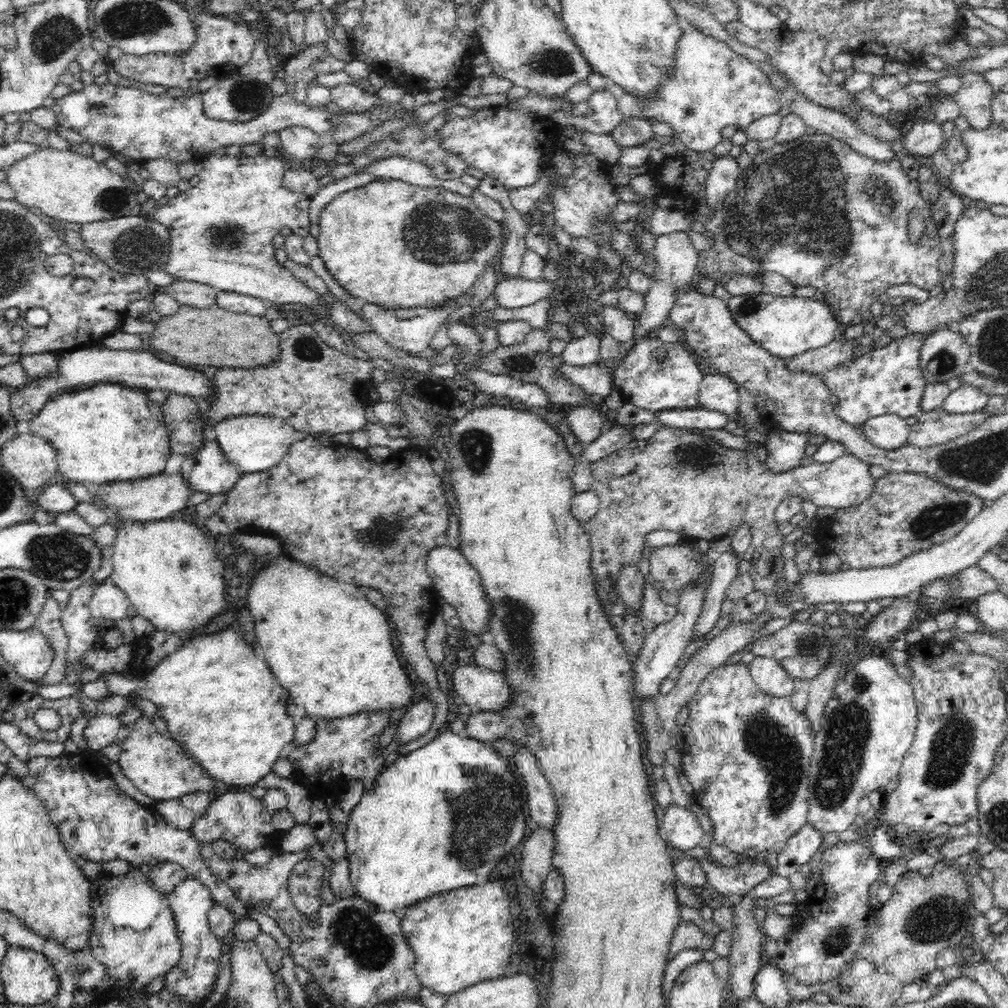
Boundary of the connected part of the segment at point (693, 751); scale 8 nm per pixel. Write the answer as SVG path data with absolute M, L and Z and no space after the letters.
M743 662L722 665L709 672L708 676L704 677L704 680L694 693L688 707L690 707L690 712L688 712L686 722L689 729L684 732L682 771L692 784L692 787L694 787L692 799L702 807L704 813L712 821L714 842L718 846L728 848L731 852L743 856L745 860L763 859L767 852L770 851L774 851L777 854L780 853L787 846L787 841L793 835L796 835L796 832L799 832L807 822L809 784L811 782L809 773L815 742L815 732L810 727L808 717L806 717L805 713L798 712L788 697L770 696L762 692L756 681L752 678L748 665Z

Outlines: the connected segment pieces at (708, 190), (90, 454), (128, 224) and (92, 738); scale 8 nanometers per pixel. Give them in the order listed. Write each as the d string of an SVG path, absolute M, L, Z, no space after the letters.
M731 155L715 158L705 180L705 199L710 216L720 208L720 204L735 189L739 178L738 161Z
M97 383L95 386L92 385L85 390L68 390L66 392L62 392L62 394L57 395L55 398L49 399L49 401L44 405L44 408L41 408L40 412L37 412L37 415L31 419L32 420L29 421L30 432L36 436L44 438L48 443L52 444L57 452L59 474L70 482L94 482L94 484L104 485L105 483L124 482L154 476L162 472L166 461L172 453L168 430L164 423L164 415L161 406L150 400L145 390L127 387L126 385L120 385L119 383Z
M147 215L119 216L79 225L85 246L91 248L96 258L104 261L110 269L124 274L145 275L149 270L161 270L170 258L170 233L166 225Z
M99 713L91 717L84 728L88 748L93 753L100 752L105 746L116 743L121 724L118 716Z

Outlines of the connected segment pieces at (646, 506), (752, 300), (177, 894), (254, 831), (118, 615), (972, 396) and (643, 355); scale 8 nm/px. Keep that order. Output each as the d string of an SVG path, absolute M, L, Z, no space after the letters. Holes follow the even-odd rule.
M664 426L664 428L659 428L658 431L648 438L648 440L632 440L627 446L616 450L616 452L611 452L608 456L604 458L595 460L591 462L590 468L593 472L593 483L591 490L598 495L599 498L599 509L596 511L596 514L588 520L588 522L582 524L584 530L590 535L590 546L592 547L592 560L590 560L591 570L594 572L596 580L600 583L600 586L604 588L604 598L613 605L616 602L619 602L619 592L617 591L616 581L618 579L619 573L628 566L628 564L638 564L640 558L642 558L642 552L644 552L644 546L646 541L646 534L652 532L653 530L672 530L672 532L677 532L683 538L688 540L708 540L714 541L725 536L725 533L729 528L738 528L742 522L748 525L748 528L751 530L752 542L750 548L754 549L758 553L758 557L752 561L752 568L750 568L750 577L754 579L753 581L753 590L761 590L764 594L774 594L774 588L778 584L779 580L785 578L784 575L784 557L782 556L782 546L784 546L784 535L780 534L780 531L777 527L777 522L775 521L775 512L778 504L786 496L799 496L803 501L813 502L817 507L821 506L822 508L848 508L862 504L868 496L870 496L875 478L870 475L871 465L866 464L863 460L856 458L853 454L844 454L840 458L836 458L829 463L818 463L816 461L811 462L807 465L796 465L796 468L790 469L788 472L779 472L770 471L768 465L765 462L760 463L760 460L756 457L756 454L750 453L750 451L741 451L740 449L732 449L724 447L722 444L719 444L717 440L711 440L707 436L697 436L693 434L691 430L672 428Z
M752 292L732 296L727 300L727 304L736 325L742 328L752 341L772 356L784 360L833 342L839 337L843 327L832 307L824 304L821 298L773 296L769 293Z
M189 876L167 894L173 911L176 928L182 943L181 957L176 966L165 974L164 989L175 994L177 1000L197 1004L215 988L222 956L222 940L216 937L208 925L209 911L215 904L212 893L199 880Z
M226 792L217 800L212 800L207 812L192 824L189 832L201 844L224 840L230 842L234 848L240 849L243 854L254 852L256 848L277 849L285 836L272 825L272 813L264 805L263 800L254 798L249 792Z
M111 578L98 582L89 600L92 616L108 620L126 618L130 601L126 593L112 583Z
M960 385L940 404L940 409L948 413L971 413L986 408L988 393L984 393L972 385Z
M652 338L642 339L620 358L613 382L620 387L623 402L632 402L642 409L658 412L666 409L696 408L700 382L704 377L697 362L698 358L683 344L662 343ZM658 348L666 351L664 360L656 360L652 356Z

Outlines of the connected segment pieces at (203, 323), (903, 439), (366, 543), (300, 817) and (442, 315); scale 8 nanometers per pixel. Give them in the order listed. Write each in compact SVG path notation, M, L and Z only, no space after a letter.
M182 306L174 316L164 316L162 320L154 323L154 331L151 333L149 344L151 351L164 352L172 358L176 359L176 365L188 366L188 368L200 366L232 366L232 368L244 368L245 370L258 368L258 366L270 366L272 362L276 362L280 358L280 336L275 334L270 321L265 317L251 316L250 314L236 314L218 306L212 308L190 308L190 306Z
M883 414L868 419L860 430L873 446L896 450L908 445L910 428L904 418L896 414Z
M309 435L304 440L295 442L290 447L290 450L284 455L284 458L280 460L276 466L267 468L266 470L242 474L236 481L236 484L227 491L225 501L222 506L212 515L204 520L205 526L210 531L220 531L222 534L231 534L238 532L260 532L268 534L274 537L278 537L283 544L283 550L286 554L292 557L294 560L302 563L306 567L317 568L318 571L322 572L326 576L330 576L338 581L344 581L348 584L354 584L363 589L374 588L383 594L383 598L386 602L386 608L384 612L387 616L390 616L394 628L396 629L396 636L400 640L401 644L397 650L398 655L402 659L404 665L414 668L416 676L422 678L424 683L428 684L429 699L434 702L434 708L436 708L436 716L430 725L430 728L426 734L412 740L408 744L400 745L397 751L400 755L405 755L412 750L416 750L428 742L431 742L439 733L446 727L446 717L448 713L448 701L451 695L444 690L443 683L440 682L438 673L434 669L434 663L428 657L424 638L426 638L426 628L428 628L429 622L434 620L434 616L440 614L438 609L438 601L434 581L429 576L426 568L426 558L430 554L432 548L436 546L446 545L446 530L448 530L448 501L446 499L446 492L444 491L444 481L440 475L436 475L434 467L432 467L432 461L426 453L426 447L408 447L402 449L397 453L392 453L392 456L388 457L388 460L384 464L378 464L376 461L372 461L364 450L353 448L352 446L338 445L331 442L328 446L322 445L317 436Z
M270 772L264 779L258 780L255 787L280 788L283 792L286 792L288 801L286 809L294 816L295 824L305 825L309 823L312 804L315 804L315 802L306 788L297 784L292 776L279 778L274 772Z
M366 302L361 316L368 321L372 331L390 346L404 350L410 355L416 355L425 352L443 321L454 310L453 303L438 307L430 307L430 312L425 317L399 320L392 314L393 309Z

